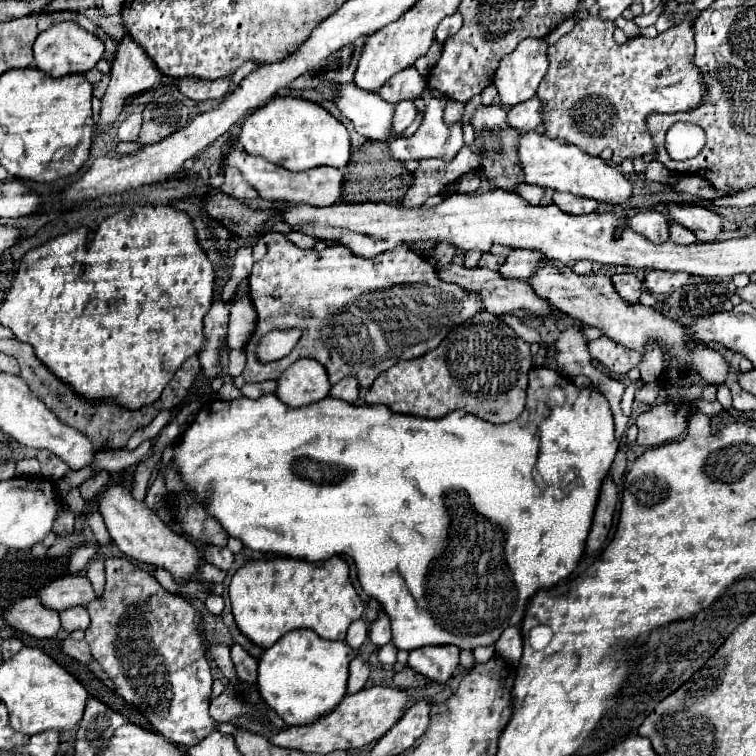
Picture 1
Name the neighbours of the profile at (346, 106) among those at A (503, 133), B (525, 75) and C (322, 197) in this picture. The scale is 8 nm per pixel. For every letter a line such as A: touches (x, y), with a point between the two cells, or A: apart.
A: apart
B: apart
C: apart

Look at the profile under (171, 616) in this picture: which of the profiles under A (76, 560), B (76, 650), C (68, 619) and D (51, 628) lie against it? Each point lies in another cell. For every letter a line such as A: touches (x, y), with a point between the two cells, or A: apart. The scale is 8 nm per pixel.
A: touches (75, 573)
B: touches (88, 649)
C: touches (81, 606)
D: touches (46, 606)

